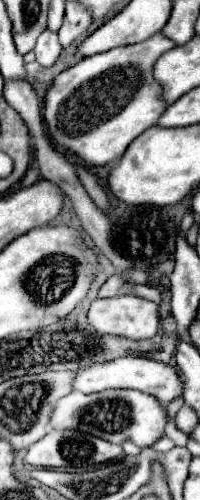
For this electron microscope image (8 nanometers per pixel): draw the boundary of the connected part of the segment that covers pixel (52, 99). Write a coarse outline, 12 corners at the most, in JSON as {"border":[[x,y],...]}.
{"border":[[157,32],[49,86],[51,138],[87,166],[121,158],[169,106]]}

